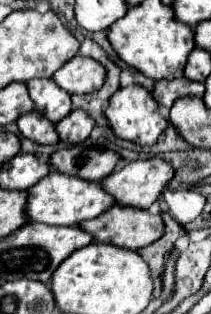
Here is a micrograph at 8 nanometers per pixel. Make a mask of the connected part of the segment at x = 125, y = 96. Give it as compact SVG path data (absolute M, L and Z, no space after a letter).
M142 85L118 89L110 99L106 117L118 137L140 145L154 145L168 127L168 121L160 115L158 103Z

